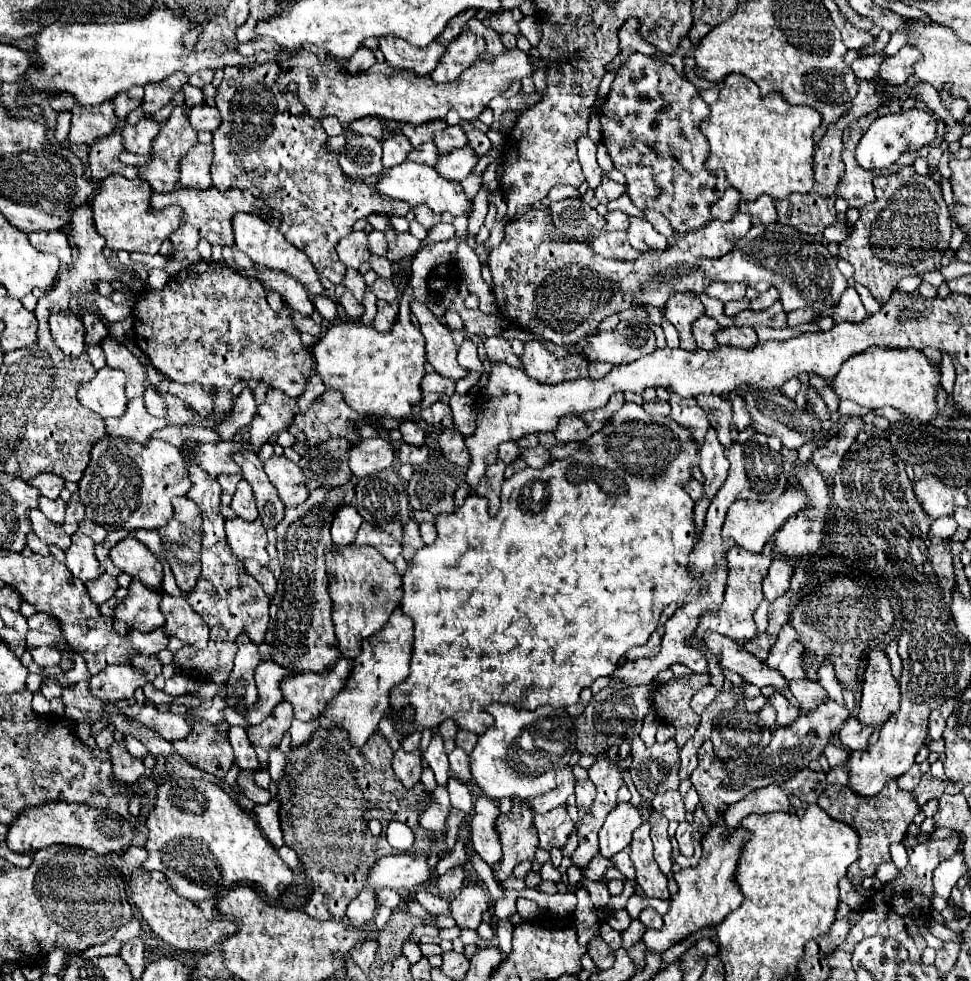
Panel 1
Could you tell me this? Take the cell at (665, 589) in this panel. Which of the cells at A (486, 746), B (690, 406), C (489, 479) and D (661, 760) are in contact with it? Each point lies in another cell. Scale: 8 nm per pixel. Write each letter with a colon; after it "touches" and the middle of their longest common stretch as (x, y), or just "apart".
A: touches (517, 706)
B: touches (686, 427)
C: touches (488, 500)
D: apart

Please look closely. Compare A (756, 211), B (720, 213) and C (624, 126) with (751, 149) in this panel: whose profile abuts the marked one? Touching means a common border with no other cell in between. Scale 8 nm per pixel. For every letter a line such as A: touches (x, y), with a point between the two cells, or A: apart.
A: touches (758, 196)
B: touches (736, 189)
C: touches (709, 148)

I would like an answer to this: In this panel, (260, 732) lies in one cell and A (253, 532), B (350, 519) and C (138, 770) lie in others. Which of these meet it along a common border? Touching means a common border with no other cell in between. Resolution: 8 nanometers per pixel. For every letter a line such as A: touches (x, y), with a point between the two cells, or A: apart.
A: apart
B: apart
C: apart

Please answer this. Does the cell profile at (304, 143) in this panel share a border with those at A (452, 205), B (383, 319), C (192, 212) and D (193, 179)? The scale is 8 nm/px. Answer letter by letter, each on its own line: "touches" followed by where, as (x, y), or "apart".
A: touches (392, 197)
B: apart
C: touches (245, 190)
D: touches (211, 163)

